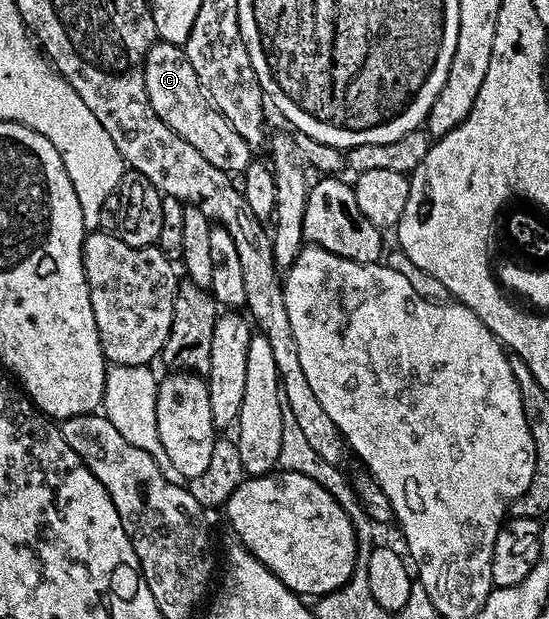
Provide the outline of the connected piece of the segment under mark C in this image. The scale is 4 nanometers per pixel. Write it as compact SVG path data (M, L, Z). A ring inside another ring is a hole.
M159 39L153 41L144 60L144 82L154 115L158 115L158 119L162 119L170 131L186 139L186 143L190 143L190 147L194 147L194 151L206 159L206 163L214 163L214 167L229 175L240 175L254 161L253 146L248 145L246 139L234 131L230 122L212 108L208 94L198 83L198 75L194 75L194 67L190 67L190 59L182 45Z

